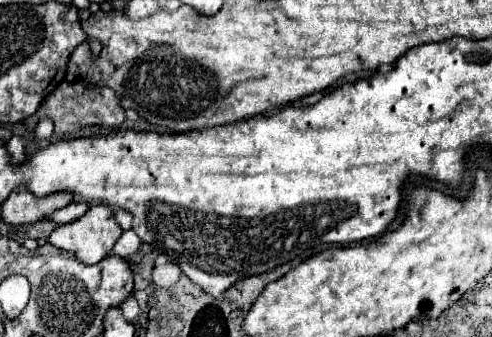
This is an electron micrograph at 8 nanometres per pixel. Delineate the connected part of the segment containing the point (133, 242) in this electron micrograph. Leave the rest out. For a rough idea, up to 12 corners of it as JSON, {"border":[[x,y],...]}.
{"border":[[133,230],[123,232],[113,254],[127,258],[139,250]]}

